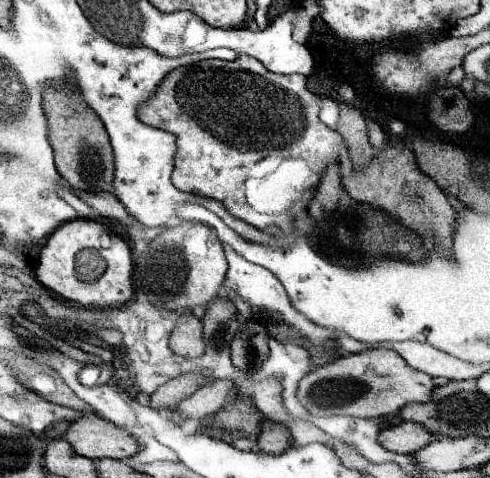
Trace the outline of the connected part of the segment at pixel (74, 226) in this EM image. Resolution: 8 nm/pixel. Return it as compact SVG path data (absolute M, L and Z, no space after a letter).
M76 218L64 222L50 234L40 252L36 278L42 286L68 302L86 308L114 308L132 296L132 250L102 222Z

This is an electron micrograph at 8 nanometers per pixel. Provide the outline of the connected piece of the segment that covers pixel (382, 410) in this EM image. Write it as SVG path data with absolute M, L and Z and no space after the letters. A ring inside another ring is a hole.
M378 348L336 358L334 362L310 372L300 382L298 400L316 416L348 414L358 418L376 418L376 416L398 414L398 410L410 402L428 402L434 390L436 390L436 380L430 378L430 374L414 370L408 362L404 362L404 358L398 352ZM368 372L374 372L382 380L382 384L386 384L382 386L382 392L374 390L370 382L366 384Z

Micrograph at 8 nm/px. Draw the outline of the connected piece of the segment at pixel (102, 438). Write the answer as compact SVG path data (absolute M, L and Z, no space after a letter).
M88 412L72 422L66 432L66 440L72 444L76 454L92 460L122 460L134 456L140 450L140 442L130 432L94 412Z

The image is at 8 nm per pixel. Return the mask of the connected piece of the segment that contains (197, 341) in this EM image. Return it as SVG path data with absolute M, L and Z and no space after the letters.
M190 312L182 314L176 322L174 332L170 332L170 350L178 356L196 358L204 354L204 348L206 344L202 338L202 320Z

